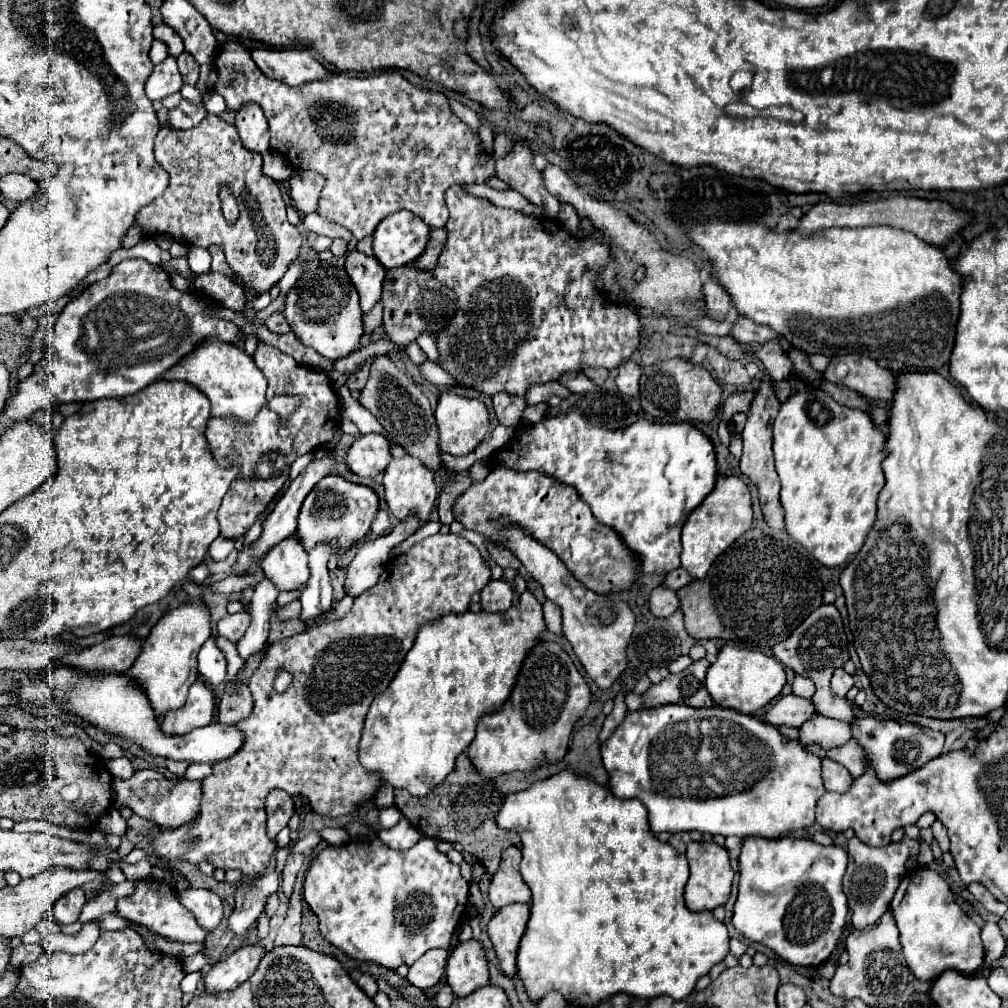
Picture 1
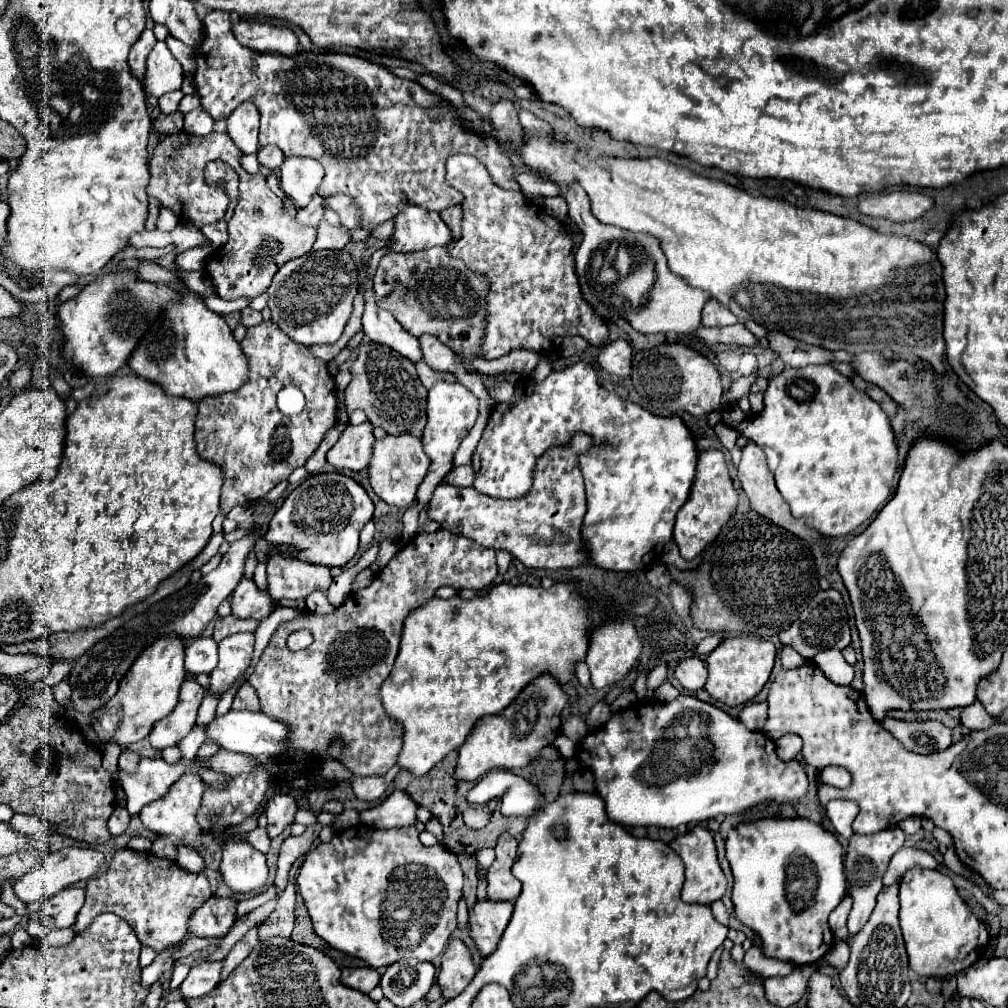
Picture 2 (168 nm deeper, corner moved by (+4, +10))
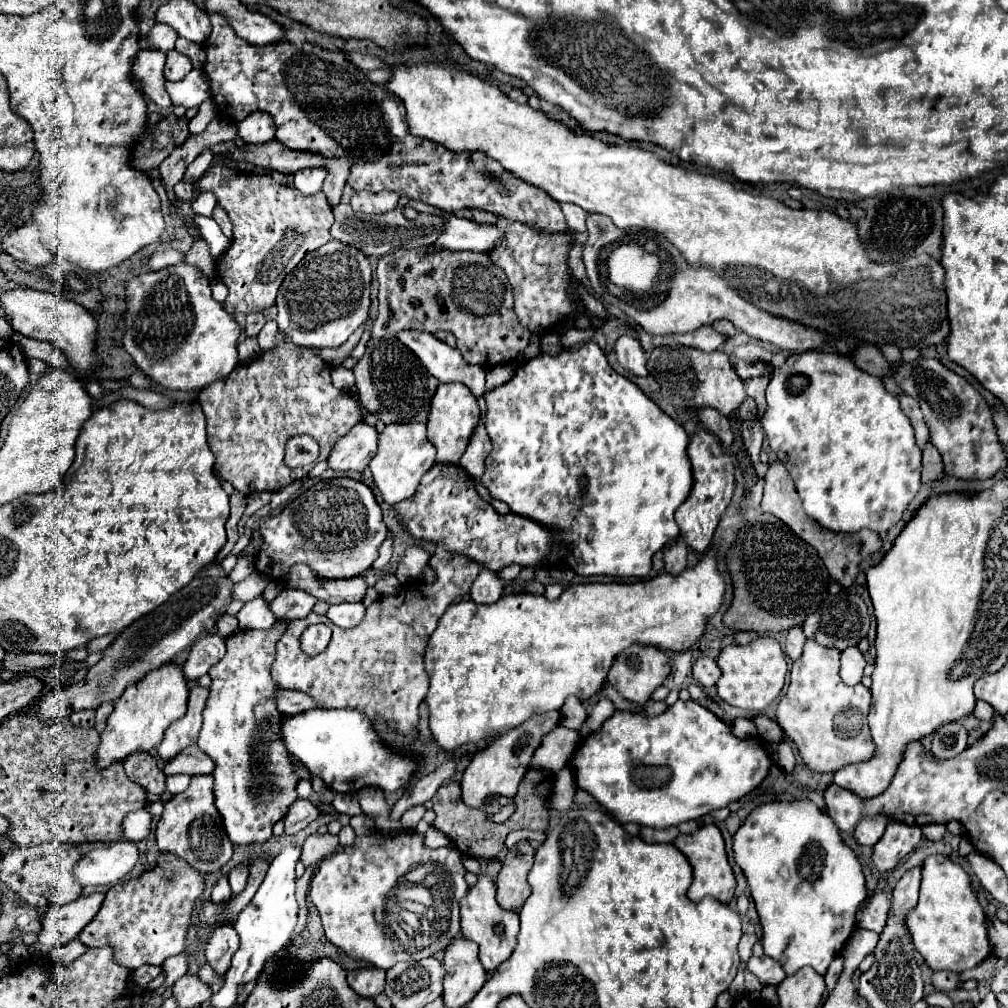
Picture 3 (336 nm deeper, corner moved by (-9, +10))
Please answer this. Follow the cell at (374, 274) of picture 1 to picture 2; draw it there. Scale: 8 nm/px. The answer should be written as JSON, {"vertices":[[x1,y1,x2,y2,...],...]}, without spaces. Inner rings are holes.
{"vertices":[[358,262,358,272,360,272,360,282,362,282,360,290,362,290,362,296,364,296,362,328,364,328,366,336,372,342,390,346,392,350,396,350,398,354,402,354,410,362,420,362,422,360,422,352,420,352,420,346,418,346,418,338,408,334,396,322,396,318,390,312,378,308,378,304,374,300,372,278,368,276,368,264,366,262]]}

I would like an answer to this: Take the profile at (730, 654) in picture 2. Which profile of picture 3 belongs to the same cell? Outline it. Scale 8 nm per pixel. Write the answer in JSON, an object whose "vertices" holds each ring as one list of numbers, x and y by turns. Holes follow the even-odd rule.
{"vertices":[[759,638,747,646,725,646,717,658,717,666,721,668,723,676,717,682,717,694,721,700,725,700,731,706,763,712,781,692,785,674,787,674,787,662,785,654,777,640,773,638]]}

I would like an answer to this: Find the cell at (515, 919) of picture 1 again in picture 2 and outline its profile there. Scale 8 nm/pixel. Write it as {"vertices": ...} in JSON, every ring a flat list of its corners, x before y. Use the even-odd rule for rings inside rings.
{"vertices":[[476,902,474,910,470,912,470,936,484,956,490,956,496,950,512,912,512,902]]}

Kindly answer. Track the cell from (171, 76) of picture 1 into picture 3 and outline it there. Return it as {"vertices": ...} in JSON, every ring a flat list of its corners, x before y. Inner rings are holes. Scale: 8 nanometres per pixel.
{"vertices":[[171,50,167,52,167,62,165,62,165,68,163,68,163,76,171,82,177,82,177,80,183,80,189,72,191,72,191,60,183,54,179,54,177,50]]}

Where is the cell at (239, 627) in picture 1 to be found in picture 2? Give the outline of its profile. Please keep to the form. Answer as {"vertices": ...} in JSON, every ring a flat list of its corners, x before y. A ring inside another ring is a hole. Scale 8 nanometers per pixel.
{"vertices":[[242,578,242,582,238,584,238,588,232,594,232,614,238,618,254,618,254,620,262,620,266,616,270,616,272,612,272,604,270,604,270,596,268,592,260,590,252,580]]}

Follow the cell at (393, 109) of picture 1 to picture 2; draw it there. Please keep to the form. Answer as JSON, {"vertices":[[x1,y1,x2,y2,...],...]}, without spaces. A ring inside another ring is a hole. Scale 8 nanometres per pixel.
{"vertices":[[214,10,204,18,204,42,196,48,194,56,198,64,194,82,204,110,208,110,214,120,218,120,228,118,238,104,246,100,254,102,260,110,260,146,274,144,284,152,284,156,316,158,326,170,318,194,350,196,362,220,360,228,364,230,374,230,382,222,390,220,400,210,404,200,434,212,442,212,444,208,460,204,462,196,444,182,444,164,452,154,458,152,472,154,480,164,484,164,494,184,500,188,520,190,520,186,514,182,514,168,510,160,502,156,494,138,466,130,454,116,452,104,448,100,444,100,440,94,428,92,418,82,398,78,382,64,338,52,300,52,296,56,254,52,238,44,232,32,230,14,220,10],[430,112,438,114,432,118]]}

